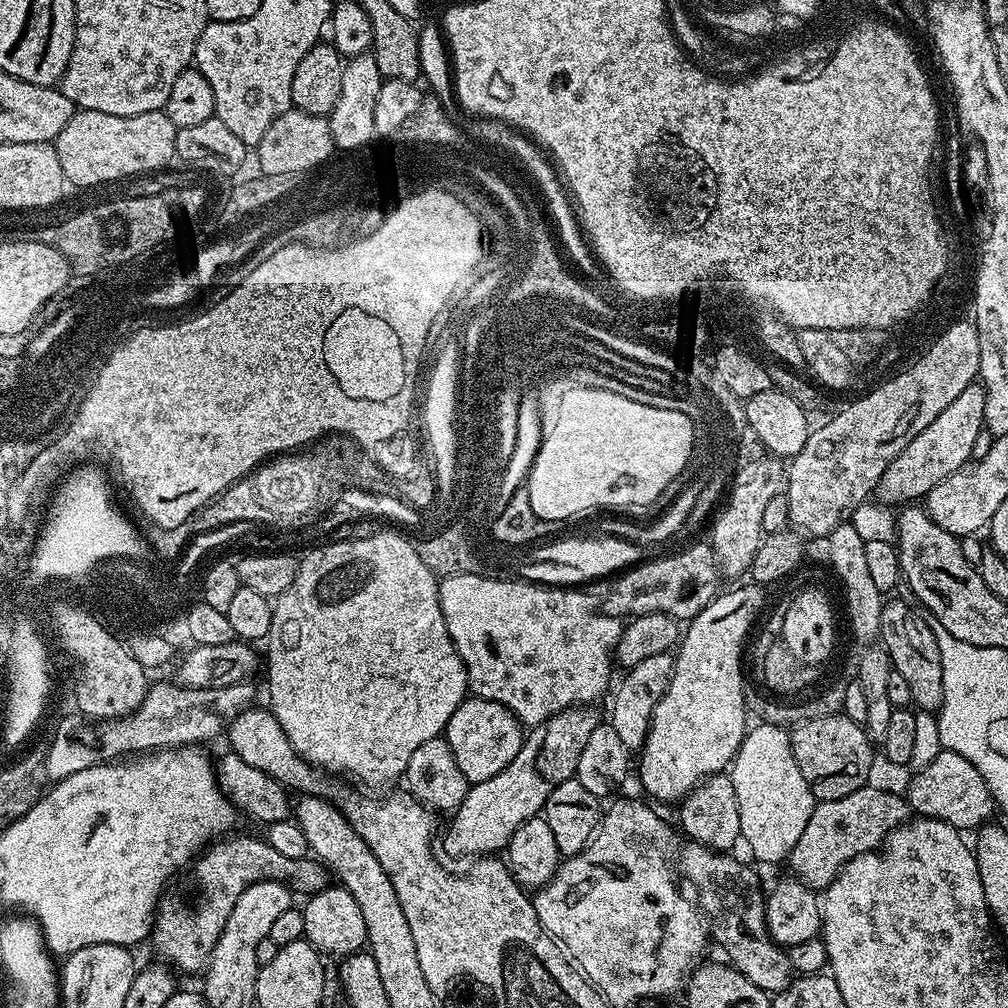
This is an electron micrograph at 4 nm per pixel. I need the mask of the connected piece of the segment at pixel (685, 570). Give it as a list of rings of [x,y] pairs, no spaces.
[[[707,543],[692,544],[673,556],[645,559],[621,571],[615,580],[616,585],[605,594],[604,600],[602,596],[602,610],[607,616],[633,618],[661,612],[680,622],[687,622],[697,616],[718,595],[719,584],[722,583],[716,555]]]

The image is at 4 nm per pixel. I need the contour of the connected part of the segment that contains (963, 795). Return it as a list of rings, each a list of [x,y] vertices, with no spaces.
[[[940,751],[929,765],[919,769],[915,775],[908,784],[906,799],[909,809],[917,817],[941,820],[961,830],[979,829],[993,819],[994,805],[990,790],[986,782],[982,782],[982,774],[978,774],[978,770],[974,770],[962,754]]]

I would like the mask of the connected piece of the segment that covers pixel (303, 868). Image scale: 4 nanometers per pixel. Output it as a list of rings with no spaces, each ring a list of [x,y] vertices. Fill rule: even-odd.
[[[225,835],[209,844],[194,861],[196,872],[189,871],[188,880],[177,879],[165,888],[160,903],[156,905],[150,944],[156,947],[156,952],[160,955],[157,957],[161,961],[167,962],[181,973],[200,974],[207,969],[208,959],[226,926],[226,918],[230,918],[230,910],[234,910],[234,902],[238,902],[238,897],[245,892],[246,886],[254,886],[260,880],[276,880],[280,884],[287,884],[296,894],[321,892],[329,887],[329,869],[319,860],[286,858],[281,852],[274,850],[267,839],[236,835]]]

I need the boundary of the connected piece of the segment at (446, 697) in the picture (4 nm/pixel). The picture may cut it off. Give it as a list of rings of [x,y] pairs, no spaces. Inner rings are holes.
[[[376,532],[376,533],[374,533],[374,534],[373,534],[373,536],[360,536],[360,537],[358,537],[358,538],[357,538],[357,540],[336,540],[336,541],[334,541],[334,542],[333,542],[333,544],[324,544],[324,545],[322,545],[322,546],[321,546],[321,548],[316,548],[316,549],[314,549],[314,550],[313,550],[313,552],[308,552],[308,553],[306,553],[306,554],[305,554],[305,556],[304,556],[304,560],[303,560],[303,556],[302,556],[302,559],[301,559],[301,560],[300,560],[300,561],[299,561],[299,564],[298,564],[298,567],[297,567],[297,570],[296,570],[296,577],[295,577],[295,578],[294,578],[294,582],[290,582],[290,586],[289,586],[289,587],[288,587],[288,589],[287,589],[287,590],[286,590],[286,591],[284,591],[284,593],[282,593],[282,595],[280,595],[280,596],[277,596],[277,597],[275,597],[275,600],[274,600],[274,603],[273,603],[273,605],[272,605],[272,621],[271,621],[271,622],[270,622],[270,630],[269,630],[269,631],[268,631],[268,634],[267,634],[267,637],[266,637],[266,645],[267,645],[267,644],[268,644],[268,656],[267,656],[267,652],[266,652],[266,672],[267,672],[267,668],[268,668],[268,701],[266,701],[266,704],[267,704],[267,707],[268,707],[268,708],[269,708],[269,709],[270,709],[270,710],[271,710],[271,712],[272,712],[272,713],[273,713],[273,714],[275,714],[275,716],[276,716],[276,717],[277,717],[277,718],[278,718],[278,722],[279,722],[279,723],[280,723],[280,725],[281,725],[281,726],[282,726],[282,730],[286,730],[286,736],[287,736],[287,737],[288,737],[288,738],[290,738],[290,744],[291,744],[291,745],[292,745],[292,746],[294,746],[294,748],[295,748],[295,749],[296,749],[296,750],[298,750],[298,752],[299,752],[299,754],[300,754],[300,756],[301,756],[301,757],[303,757],[303,759],[304,759],[304,760],[308,760],[308,761],[309,761],[309,762],[311,762],[311,763],[312,763],[312,764],[314,764],[314,765],[316,765],[316,767],[317,767],[317,768],[319,768],[319,769],[321,769],[321,770],[323,770],[323,771],[325,771],[325,772],[327,772],[327,773],[329,773],[329,774],[335,774],[335,775],[336,775],[336,776],[337,776],[337,777],[340,777],[340,778],[347,778],[347,779],[348,779],[348,780],[349,780],[349,781],[352,781],[352,782],[355,782],[355,783],[356,783],[356,784],[357,784],[357,785],[360,785],[360,784],[365,784],[365,786],[364,786],[364,785],[360,785],[360,786],[363,786],[363,787],[364,787],[364,788],[365,788],[365,789],[368,789],[368,788],[384,788],[384,787],[385,787],[385,788],[384,788],[384,789],[387,789],[387,788],[388,788],[388,787],[389,787],[389,786],[392,786],[392,785],[388,785],[388,786],[387,786],[387,784],[392,784],[392,783],[394,783],[394,782],[395,782],[395,780],[397,780],[397,781],[399,781],[399,780],[400,780],[400,779],[401,779],[401,777],[403,777],[403,775],[404,775],[404,771],[405,771],[405,770],[406,770],[406,766],[407,766],[407,765],[408,765],[408,763],[409,763],[409,762],[410,762],[410,758],[411,758],[411,756],[412,756],[412,755],[413,755],[413,754],[414,754],[414,750],[418,750],[418,746],[422,746],[422,742],[430,742],[430,738],[434,738],[434,737],[435,737],[435,736],[439,736],[439,735],[441,735],[441,733],[443,733],[443,730],[444,730],[444,728],[445,728],[445,726],[446,726],[446,725],[447,725],[447,724],[448,724],[448,723],[449,723],[449,722],[450,722],[450,714],[454,714],[454,710],[458,710],[458,706],[459,706],[459,705],[460,705],[460,704],[461,704],[461,702],[462,702],[462,701],[464,701],[464,700],[465,700],[465,698],[466,698],[466,697],[467,697],[467,696],[468,696],[468,695],[469,695],[469,692],[470,692],[470,689],[469,689],[469,687],[468,687],[468,675],[467,675],[467,674],[466,674],[466,666],[465,666],[465,665],[464,665],[464,663],[463,663],[463,662],[462,662],[462,658],[461,658],[461,657],[460,657],[460,655],[459,655],[459,654],[458,654],[458,650],[457,650],[457,649],[456,649],[456,647],[455,647],[455,646],[454,646],[454,642],[453,642],[453,641],[452,641],[452,639],[451,639],[451,638],[450,638],[450,634],[449,634],[449,633],[448,633],[448,631],[447,631],[447,630],[446,630],[446,618],[442,618],[442,606],[441,606],[441,605],[440,605],[440,585],[439,585],[439,583],[438,583],[438,576],[437,576],[437,575],[436,575],[436,574],[435,574],[435,573],[433,573],[433,572],[432,572],[432,571],[431,571],[431,570],[430,570],[430,569],[428,569],[428,568],[427,568],[427,566],[426,566],[426,562],[424,562],[424,561],[423,561],[423,560],[422,560],[422,558],[420,558],[420,557],[419,557],[419,556],[418,556],[418,552],[417,552],[417,551],[416,551],[416,549],[415,549],[415,546],[414,546],[414,544],[413,544],[413,541],[412,541],[412,540],[411,540],[411,539],[409,539],[409,538],[408,538],[408,540],[407,540],[407,538],[406,538],[406,537],[404,537],[404,536],[399,536],[399,534],[398,534],[398,533],[396,533],[396,532]]]

